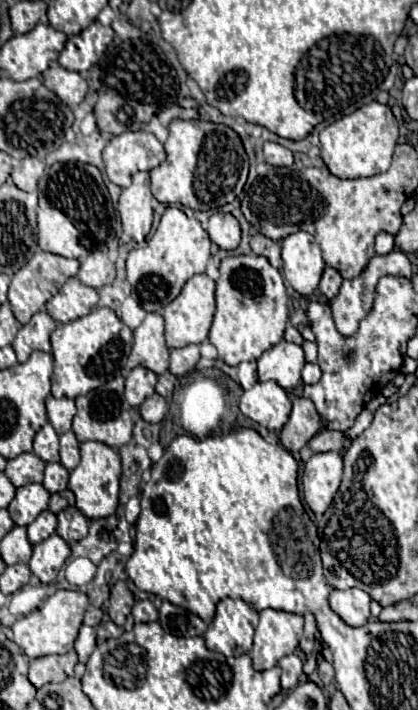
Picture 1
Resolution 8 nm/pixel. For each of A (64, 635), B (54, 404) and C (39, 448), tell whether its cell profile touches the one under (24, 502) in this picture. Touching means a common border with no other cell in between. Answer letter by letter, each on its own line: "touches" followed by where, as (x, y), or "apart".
A: apart
B: apart
C: apart

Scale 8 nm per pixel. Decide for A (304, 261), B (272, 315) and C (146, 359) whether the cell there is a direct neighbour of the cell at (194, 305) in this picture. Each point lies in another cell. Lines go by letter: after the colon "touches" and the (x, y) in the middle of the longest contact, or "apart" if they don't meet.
A: apart
B: touches (214, 309)
C: touches (163, 332)

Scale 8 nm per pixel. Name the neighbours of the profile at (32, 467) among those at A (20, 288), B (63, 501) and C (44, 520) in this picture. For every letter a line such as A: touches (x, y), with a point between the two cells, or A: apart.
A: apart
B: apart
C: apart

